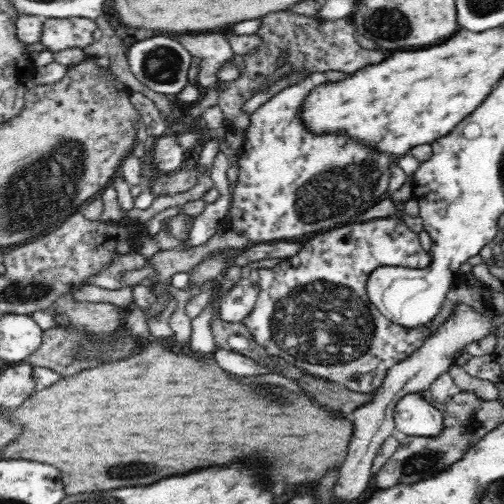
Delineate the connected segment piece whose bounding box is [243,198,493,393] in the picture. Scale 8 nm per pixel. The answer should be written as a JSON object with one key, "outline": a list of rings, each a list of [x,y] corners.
{"outline":[[[391,198],[395,212],[382,218],[367,221],[351,221],[337,226],[304,243],[293,256],[281,258],[273,268],[252,268],[250,276],[256,280],[257,302],[254,310],[243,320],[248,327],[252,340],[262,345],[271,355],[283,358],[286,362],[301,368],[303,371],[330,380],[354,392],[372,393],[384,382],[390,368],[416,352],[424,339],[434,333],[451,313],[453,306],[466,303],[480,313],[493,314],[487,306],[491,299],[489,285],[479,283],[475,289],[468,289],[460,282],[462,275],[454,278],[452,290],[448,292],[442,310],[438,316],[421,328],[404,328],[388,320],[370,301],[366,290],[368,276],[376,268],[400,266],[406,269],[423,269],[430,262],[429,252],[422,248],[418,233],[410,231],[398,214],[404,214],[406,201]]]}

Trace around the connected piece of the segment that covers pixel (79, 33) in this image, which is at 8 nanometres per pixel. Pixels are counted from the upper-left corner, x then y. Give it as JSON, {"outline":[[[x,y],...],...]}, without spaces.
{"outline":[[[74,17],[48,18],[42,21],[40,44],[46,51],[54,53],[72,48],[83,50],[95,43],[95,19]]]}

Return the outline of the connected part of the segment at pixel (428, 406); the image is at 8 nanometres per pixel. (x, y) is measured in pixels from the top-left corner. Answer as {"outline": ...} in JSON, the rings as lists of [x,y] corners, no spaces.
{"outline":[[[426,393],[405,394],[396,405],[395,428],[410,436],[434,436],[442,428],[442,412],[432,405]]]}

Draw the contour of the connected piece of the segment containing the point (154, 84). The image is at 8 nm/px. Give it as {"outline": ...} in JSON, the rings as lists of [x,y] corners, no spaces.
{"outline":[[[158,35],[132,44],[127,50],[127,59],[134,76],[150,90],[160,94],[178,94],[187,81],[193,56],[171,36]]]}

